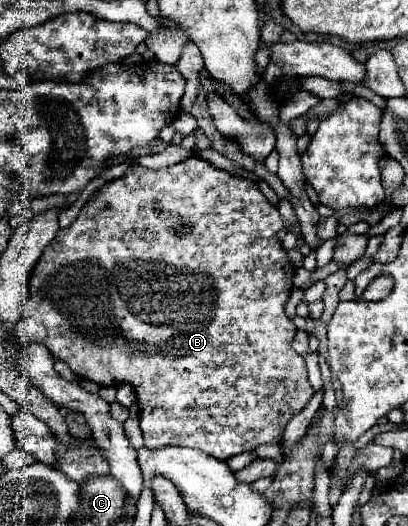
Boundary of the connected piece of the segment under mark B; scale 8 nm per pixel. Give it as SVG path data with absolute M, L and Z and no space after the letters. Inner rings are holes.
M192 156L184 162L172 164L162 170L148 170L144 166L132 166L124 176L104 184L96 196L84 204L78 218L68 226L60 228L50 248L46 248L36 262L34 270L28 274L26 284L26 304L24 304L24 322L18 324L20 342L32 344L42 342L56 360L66 362L78 378L86 378L100 386L130 384L136 390L136 400L140 408L140 428L144 432L146 448L160 448L166 444L198 448L218 460L226 460L234 454L254 452L262 444L280 444L284 428L292 416L296 416L314 396L314 390L308 382L308 372L304 358L292 350L292 338L296 326L286 314L286 300L292 292L294 266L286 262L286 252L280 246L276 234L284 228L280 212L268 198L260 192L258 184L232 176L226 170L218 170L206 160ZM176 224L188 224L188 232L180 234Z

